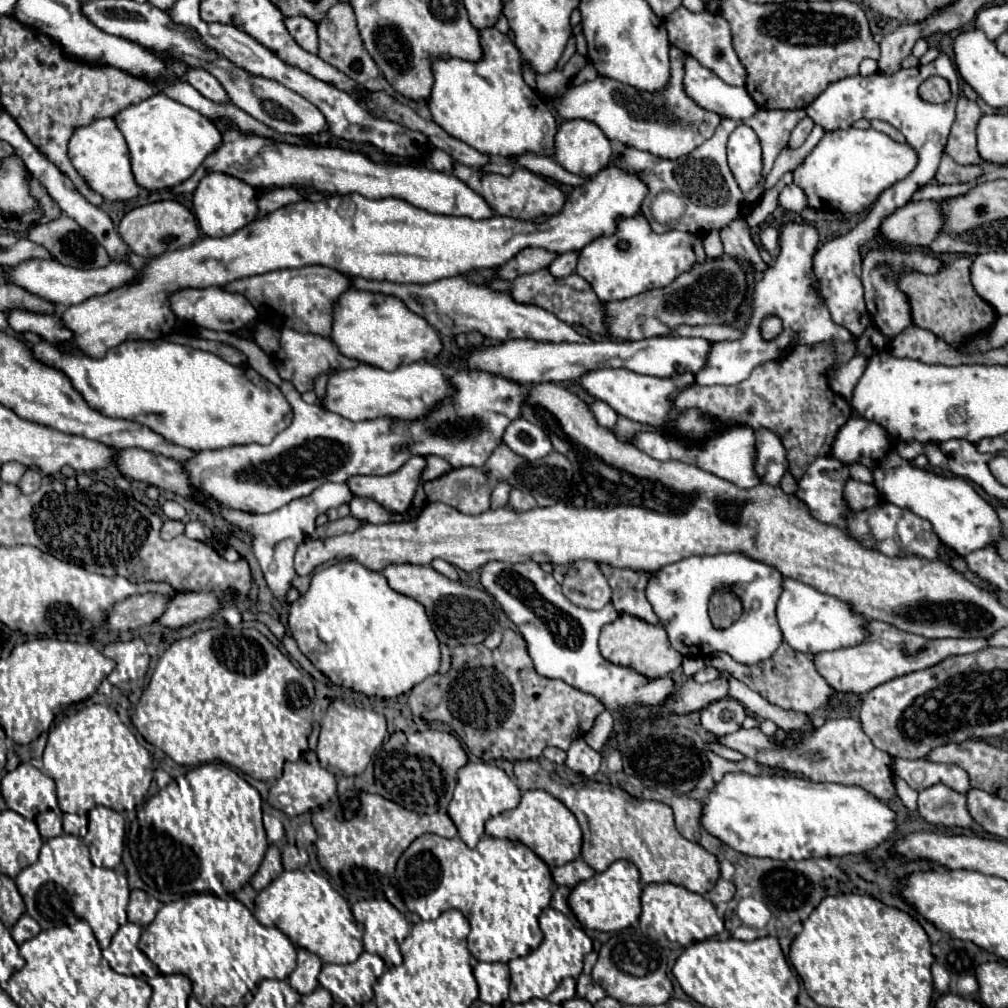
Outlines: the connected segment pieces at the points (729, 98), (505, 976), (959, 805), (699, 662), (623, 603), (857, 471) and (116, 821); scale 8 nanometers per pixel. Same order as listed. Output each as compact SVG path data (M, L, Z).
M685 54L683 62L685 62L685 76L683 76L685 94L701 108L733 120L745 120L757 110L757 104L743 86L733 88L725 84L717 74L701 66L689 54Z
M477 962L473 968L479 984L479 998L491 1006L501 1006L509 998L509 968L503 962Z
M935 784L919 792L919 814L931 824L969 828L971 816L965 806L965 796L943 784Z
M695 656L695 658L685 658L683 660L683 672L687 674L687 676L693 676L697 670L701 670L705 664L703 664L703 658L699 658L699 656Z
M599 564L599 570L605 574L611 590L613 590L613 606L619 614L631 614L637 616L649 624L661 624L657 614L653 612L645 588L647 582L657 572L645 572L645 570L631 570L631 568L615 568L609 564Z
M851 464L851 466L849 466L849 472L851 472L851 478L853 478L853 480L861 480L861 482L871 482L871 480L873 480L869 468L865 468L865 466L861 466L861 464Z
M95 806L89 812L89 834L85 844L91 852L91 862L103 868L115 868L121 862L125 838L125 820L119 812Z

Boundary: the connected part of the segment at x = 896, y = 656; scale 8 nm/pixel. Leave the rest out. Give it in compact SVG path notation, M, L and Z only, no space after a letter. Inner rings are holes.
M871 620L867 622L869 636L851 648L831 650L831 652L817 652L811 656L811 662L815 670L837 690L843 694L867 694L879 684L885 684L897 676L905 676L915 670L931 668L933 664L939 664L943 658L951 654L969 654L985 648L985 638L941 638L931 640L925 636L917 636L911 632L897 630L885 622Z

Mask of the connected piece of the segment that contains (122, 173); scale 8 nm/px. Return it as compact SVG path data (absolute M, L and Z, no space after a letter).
M101 118L77 128L69 140L69 158L81 178L89 184L89 188L101 194L105 200L125 202L137 198L139 188L129 168L129 152L125 148L125 138L121 136L113 118Z

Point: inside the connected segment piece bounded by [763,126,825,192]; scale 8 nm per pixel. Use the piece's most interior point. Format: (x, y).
(790, 158)

